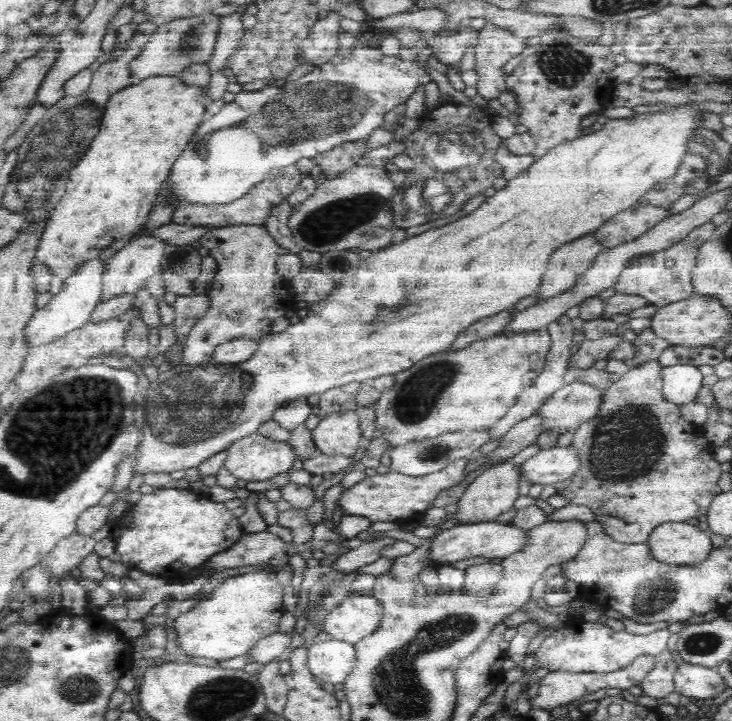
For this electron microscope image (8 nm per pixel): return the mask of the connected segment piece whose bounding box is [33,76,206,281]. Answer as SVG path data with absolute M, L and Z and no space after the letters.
M178 76L148 78L138 86L115 92L108 99L108 104L105 104L106 112L103 112L100 130L91 140L88 152L70 172L66 194L56 202L54 208L49 206L46 209L48 220L38 237L34 264L46 265L52 276L58 276L64 281L74 276L86 263L98 259L100 252L112 242L143 226L152 212L152 206L165 192L162 186L170 178L174 162L186 150L192 134L206 117L205 107L201 103L205 96L206 90L202 92L202 89L184 86Z

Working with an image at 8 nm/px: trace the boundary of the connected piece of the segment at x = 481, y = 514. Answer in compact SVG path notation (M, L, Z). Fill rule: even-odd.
M511 458L486 468L467 486L466 492L457 502L457 519L461 523L480 523L490 521L493 517L500 516L502 512L514 507L514 501L518 498L518 486L520 486L520 467L514 465Z

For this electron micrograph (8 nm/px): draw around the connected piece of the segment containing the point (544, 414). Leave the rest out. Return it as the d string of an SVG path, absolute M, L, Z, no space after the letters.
M568 383L536 406L534 415L540 418L542 431L562 436L596 416L603 393L586 383Z

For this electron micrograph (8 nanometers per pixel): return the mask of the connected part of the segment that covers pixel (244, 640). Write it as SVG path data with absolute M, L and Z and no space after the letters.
M259 568L256 572L230 576L219 582L208 598L174 619L179 651L186 657L220 662L248 653L262 638L279 632L280 618L286 612L279 579L275 572Z

